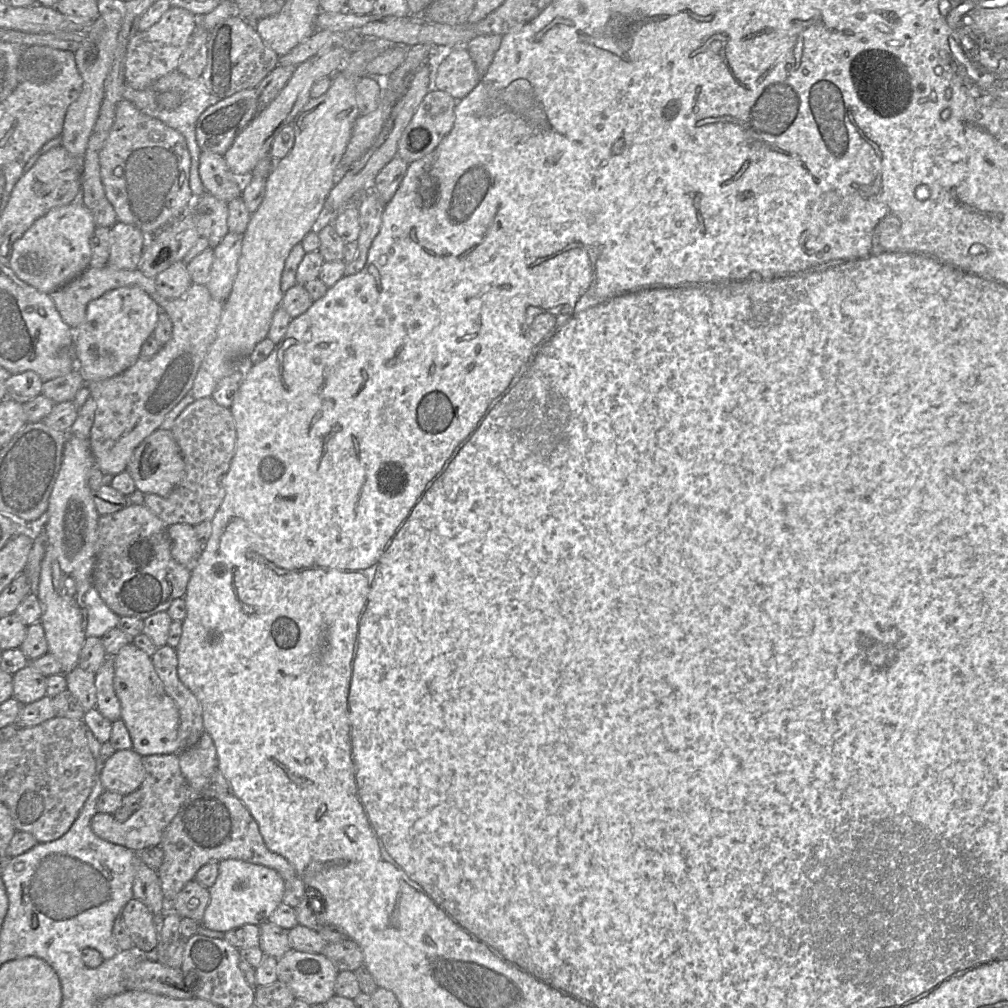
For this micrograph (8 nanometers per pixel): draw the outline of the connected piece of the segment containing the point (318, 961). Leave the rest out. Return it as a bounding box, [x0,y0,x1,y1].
[276,950,339,1004]

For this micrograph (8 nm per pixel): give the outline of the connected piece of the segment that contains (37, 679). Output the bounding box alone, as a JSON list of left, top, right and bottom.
[13,663,47,704]

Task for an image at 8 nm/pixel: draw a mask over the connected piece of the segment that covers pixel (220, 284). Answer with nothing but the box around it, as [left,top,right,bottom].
[205,232,243,302]

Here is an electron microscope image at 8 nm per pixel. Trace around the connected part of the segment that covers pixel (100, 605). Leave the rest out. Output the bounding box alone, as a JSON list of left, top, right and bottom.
[83,585,120,638]

